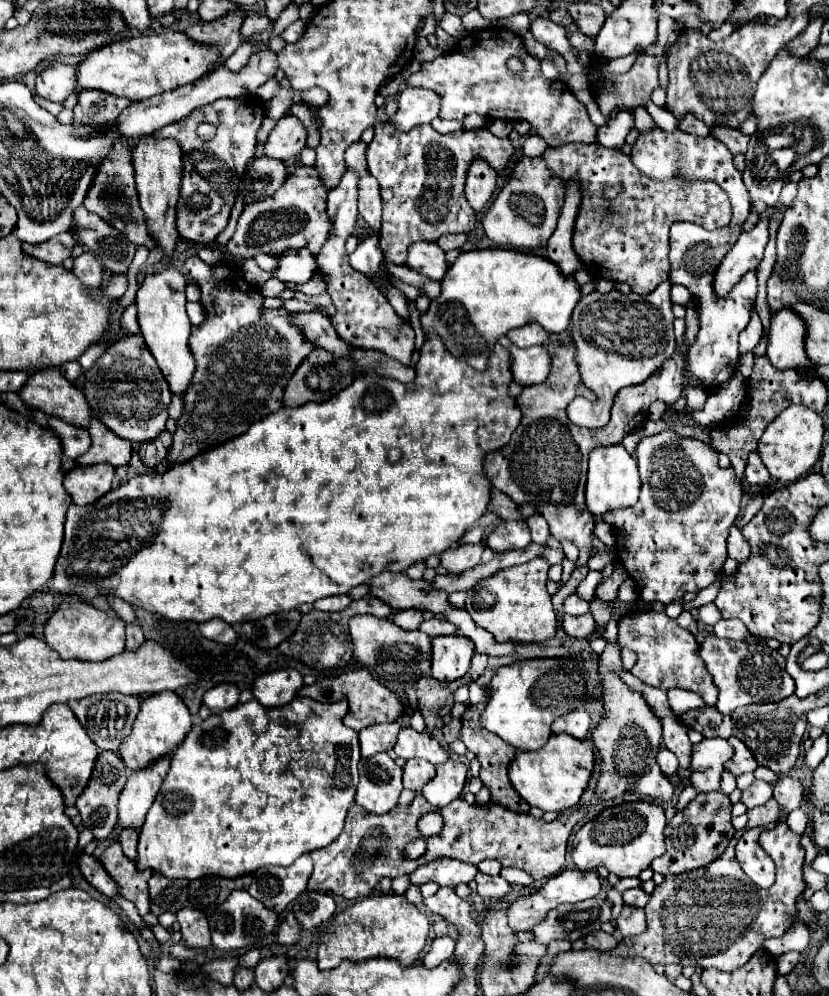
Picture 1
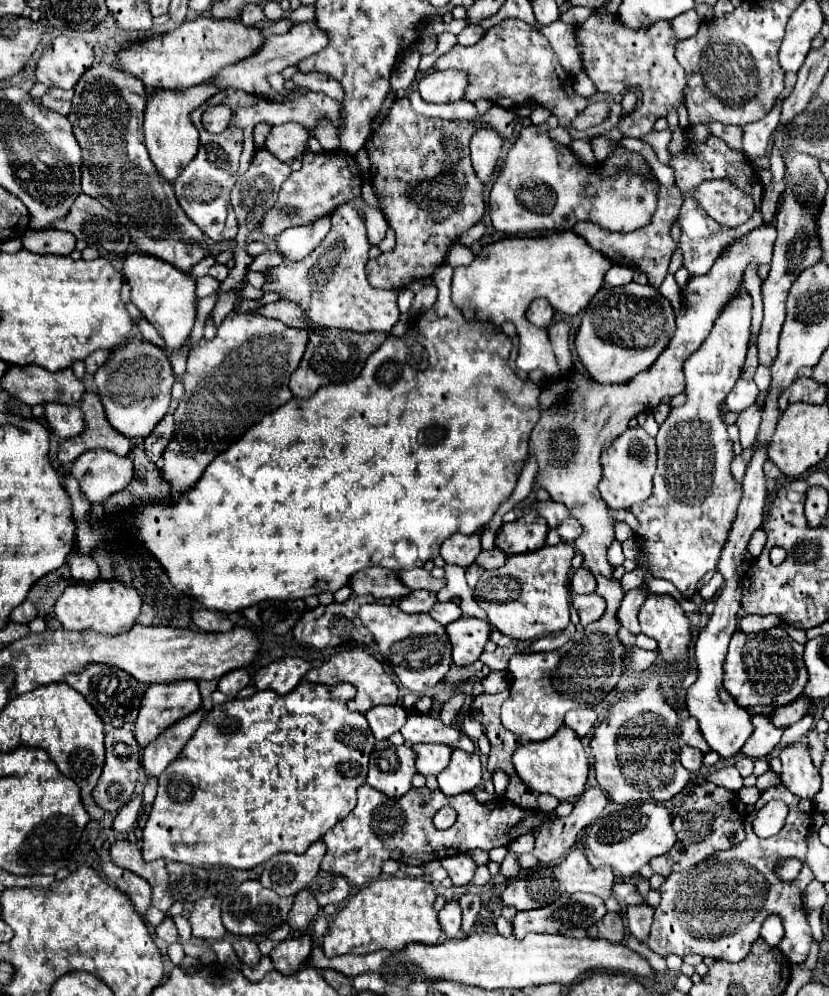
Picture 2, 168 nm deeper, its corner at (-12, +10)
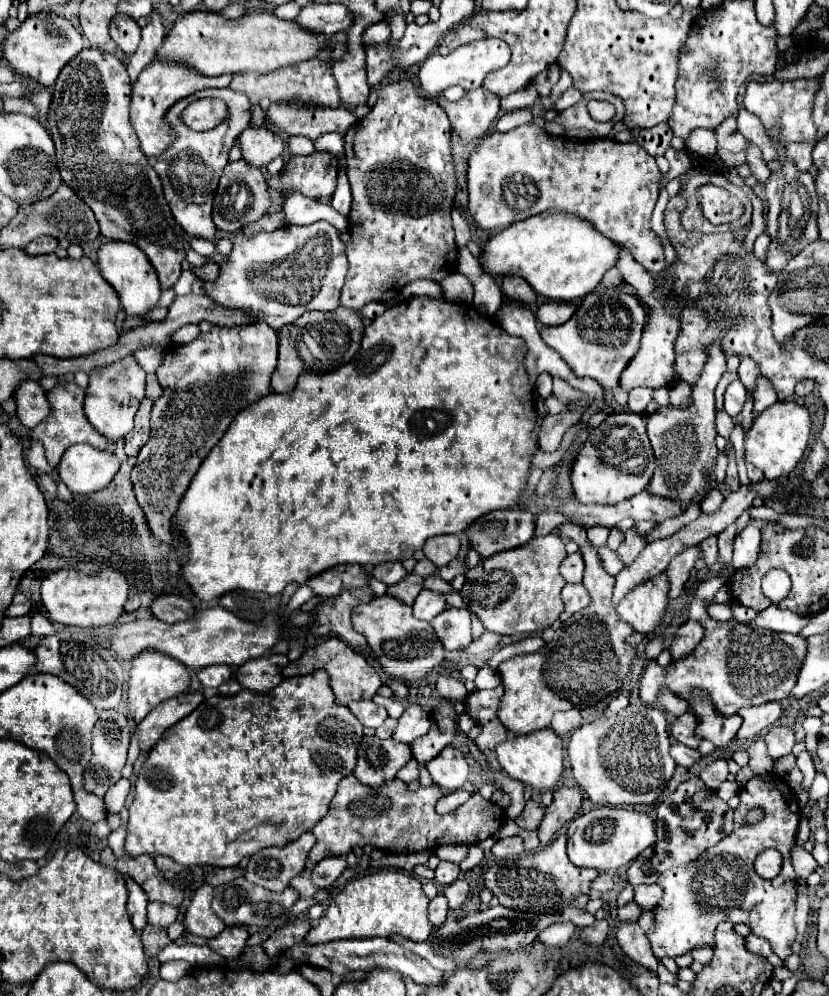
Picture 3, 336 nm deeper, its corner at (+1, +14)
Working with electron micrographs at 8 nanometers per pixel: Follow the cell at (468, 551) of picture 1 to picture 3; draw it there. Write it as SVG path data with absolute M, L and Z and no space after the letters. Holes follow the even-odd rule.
M437 535L429 541L425 541L425 557L433 561L437 567L447 565L457 557L461 549L461 537L459 535Z

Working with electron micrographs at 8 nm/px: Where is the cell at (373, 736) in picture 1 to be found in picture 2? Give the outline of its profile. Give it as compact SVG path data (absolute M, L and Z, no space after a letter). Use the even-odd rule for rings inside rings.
M396 703L390 707L376 705L374 709L370 709L370 713L366 713L366 719L370 723L374 737L382 741L382 739L388 739L392 733L400 731L400 727L408 719L408 711L402 707L402 703Z

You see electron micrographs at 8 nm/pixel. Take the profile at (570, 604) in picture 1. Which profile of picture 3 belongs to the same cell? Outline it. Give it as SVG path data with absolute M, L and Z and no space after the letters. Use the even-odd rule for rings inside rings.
M573 553L573 555L567 555L565 561L561 563L561 575L567 583L581 583L581 577L583 577L583 559L581 559L581 553Z

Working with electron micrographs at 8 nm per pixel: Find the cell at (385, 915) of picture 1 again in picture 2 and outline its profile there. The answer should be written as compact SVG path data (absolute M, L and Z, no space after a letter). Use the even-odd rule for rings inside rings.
M384 877L362 887L334 917L330 931L322 939L326 957L346 953L374 953L380 949L402 951L410 943L436 945L440 941L440 925L434 911L436 891L428 879L416 877Z

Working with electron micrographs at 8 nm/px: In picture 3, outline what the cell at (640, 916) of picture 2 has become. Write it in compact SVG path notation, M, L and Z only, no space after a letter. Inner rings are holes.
M621 921L619 929L617 929L617 941L619 941L621 949L633 961L645 965L651 971L657 971L659 959L653 957L653 953L649 949L649 941L645 937L645 931L639 927L637 921Z

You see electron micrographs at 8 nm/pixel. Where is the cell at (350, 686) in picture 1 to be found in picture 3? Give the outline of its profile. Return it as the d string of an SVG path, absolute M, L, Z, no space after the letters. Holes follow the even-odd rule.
M331 637L325 643L307 649L301 659L289 663L285 667L285 677L295 677L295 675L307 675L309 667L317 667L317 669L325 669L331 677L333 683L333 693L337 697L337 701L341 705L347 705L349 701L357 701L357 699L373 699L377 695L377 689L383 685L379 673L365 661L365 657L361 657L359 653L355 653L345 641L341 641L339 637Z

